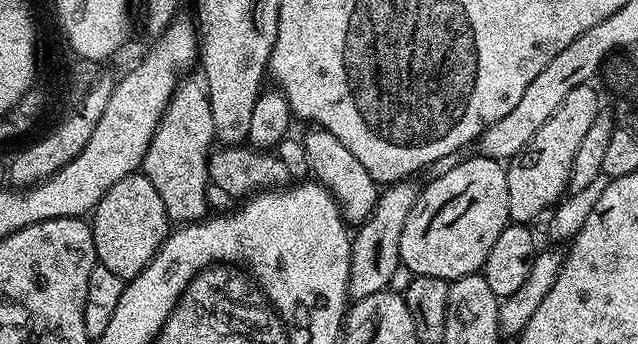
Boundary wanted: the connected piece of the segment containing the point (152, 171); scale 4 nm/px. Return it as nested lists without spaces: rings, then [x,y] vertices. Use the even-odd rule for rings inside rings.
[[[199,81],[184,82],[177,85],[172,93],[170,104],[150,140],[150,148],[146,148],[142,172],[154,184],[158,196],[162,196],[162,204],[166,208],[169,219],[176,224],[198,222],[205,217],[204,185],[209,185],[208,160],[214,150],[216,133],[214,132],[214,116],[210,112],[210,100],[207,89]]]

